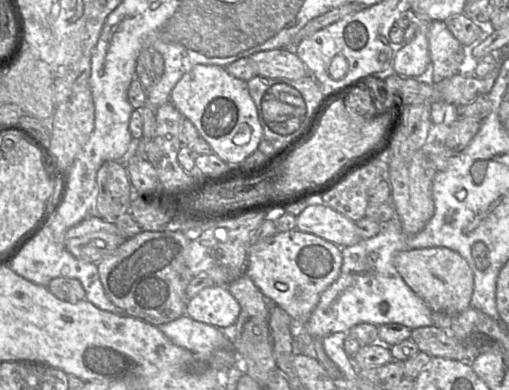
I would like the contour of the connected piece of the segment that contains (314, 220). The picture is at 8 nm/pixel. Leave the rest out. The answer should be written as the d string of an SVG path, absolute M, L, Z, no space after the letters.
M324 203L306 207L296 221L298 230L314 234L339 247L351 246L361 240L355 222Z

